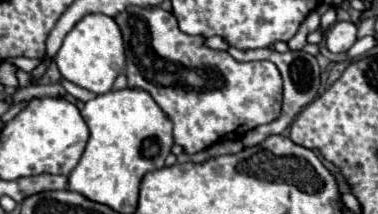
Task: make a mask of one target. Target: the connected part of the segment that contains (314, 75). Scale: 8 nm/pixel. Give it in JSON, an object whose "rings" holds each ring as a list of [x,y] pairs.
{"rings":[[[229,48],[227,54],[231,54],[237,62],[251,62],[251,60],[271,60],[281,76],[283,76],[283,112],[279,116],[279,120],[275,120],[273,124],[265,124],[265,126],[259,126],[259,128],[253,128],[249,130],[245,136],[243,136],[243,146],[255,146],[255,144],[261,144],[267,136],[273,136],[273,134],[281,134],[293,120],[295,116],[307,106],[311,104],[317,94],[319,94],[319,64],[317,64],[317,58],[299,50],[299,52],[285,52],[285,54],[279,54],[279,52],[273,52],[269,48],[257,48],[257,50],[251,50],[251,52],[239,52],[237,48]]]}

